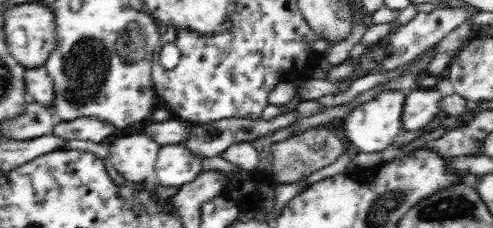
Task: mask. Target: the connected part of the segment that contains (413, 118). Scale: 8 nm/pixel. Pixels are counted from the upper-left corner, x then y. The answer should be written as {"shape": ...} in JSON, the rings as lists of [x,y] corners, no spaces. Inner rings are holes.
{"shape":[[[442,87],[416,88],[407,95],[403,110],[403,130],[416,130],[426,126],[440,110]]]}

